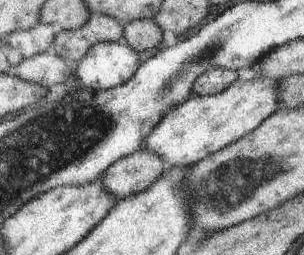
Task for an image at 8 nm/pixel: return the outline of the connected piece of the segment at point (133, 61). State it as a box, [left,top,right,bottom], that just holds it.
[76,42,141,90]

